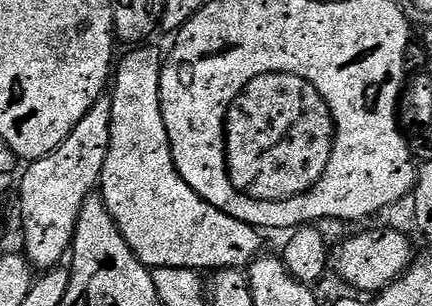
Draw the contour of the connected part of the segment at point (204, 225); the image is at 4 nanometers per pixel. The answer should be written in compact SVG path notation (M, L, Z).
M139 45L128 50L131 52L120 63L118 60L113 67L113 78L109 83L111 128L107 138L105 165L103 172L99 174L97 184L103 196L105 209L117 225L121 237L127 242L131 252L148 269L176 267L200 273L206 271L214 273L220 269L225 271L246 269L264 250L263 239L259 236L262 235L260 228L251 227L221 213L221 209L206 203L179 177L173 161L171 142L161 117L159 101L159 74L163 72L165 59L162 54L159 56L157 48L147 46Z

